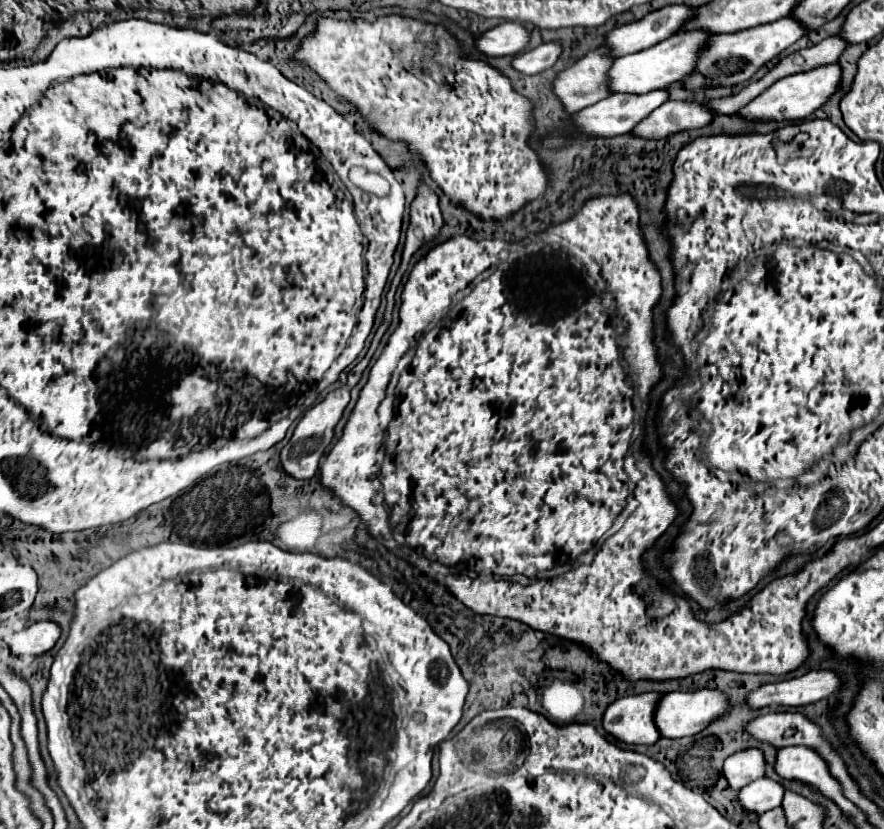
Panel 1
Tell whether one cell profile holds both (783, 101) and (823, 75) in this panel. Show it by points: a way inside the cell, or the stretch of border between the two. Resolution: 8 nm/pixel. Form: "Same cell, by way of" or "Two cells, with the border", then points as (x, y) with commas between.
Same cell, by way of (802, 88)

